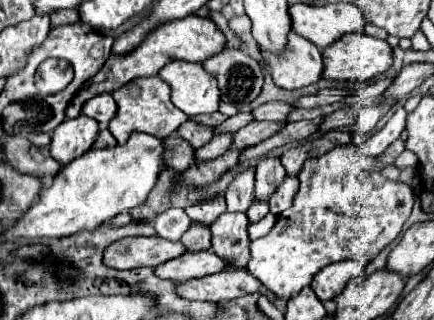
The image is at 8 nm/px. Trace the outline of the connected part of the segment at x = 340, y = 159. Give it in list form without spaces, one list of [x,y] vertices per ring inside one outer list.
[[[344,145],[332,149],[322,157],[312,157],[306,161],[302,173],[298,175],[300,189],[294,197],[294,203],[286,213],[278,215],[272,231],[250,243],[252,259],[248,263],[248,271],[276,297],[290,299],[300,293],[306,285],[310,285],[312,277],[330,263],[354,259],[362,263],[370,263],[386,245],[390,245],[402,231],[402,225],[408,219],[408,213],[414,205],[412,189],[406,183],[394,183],[382,177],[380,173],[362,171],[356,163],[352,163],[352,145]]]

